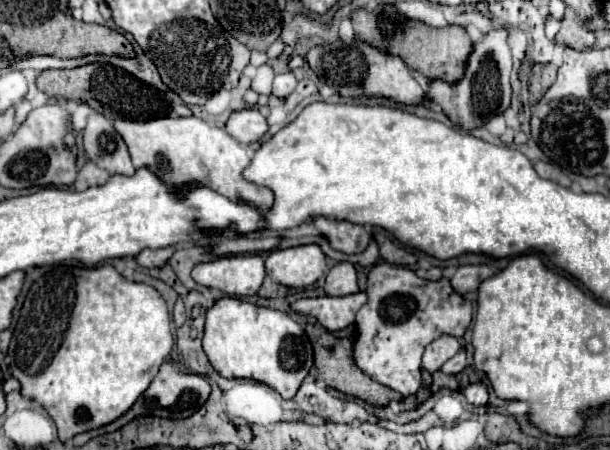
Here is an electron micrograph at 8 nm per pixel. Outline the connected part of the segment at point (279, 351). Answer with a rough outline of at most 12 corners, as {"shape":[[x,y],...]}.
{"shape":[[232,296],[206,312],[220,376],[294,398],[312,346],[282,310]]}

